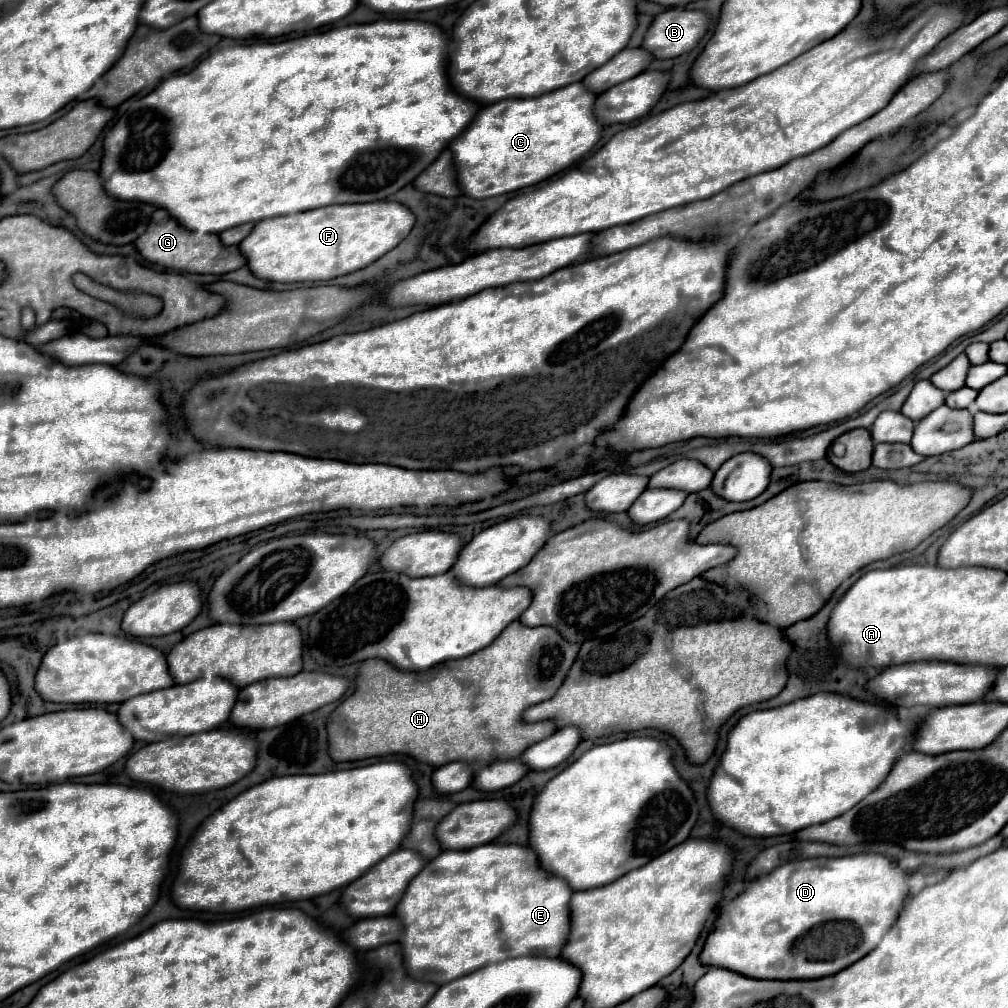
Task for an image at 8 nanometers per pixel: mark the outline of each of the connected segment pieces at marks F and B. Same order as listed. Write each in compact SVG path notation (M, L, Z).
M398 201L332 205L258 221L240 249L252 273L262 279L280 283L328 281L358 271L392 251L408 237L414 223L416 215Z
M674 7L656 15L642 47L656 59L672 59L682 53L690 53L702 41L708 27L710 13Z

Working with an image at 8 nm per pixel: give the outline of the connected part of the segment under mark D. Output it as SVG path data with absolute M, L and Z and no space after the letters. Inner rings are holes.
M856 853L856 855L846 855L846 857L816 857L816 859L804 859L804 861L792 861L786 865L776 867L772 873L762 875L760 879L752 881L746 891L742 891L720 915L720 919L716 921L714 929L710 931L706 945L700 953L700 961L706 965L714 965L714 967L726 967L732 971L738 971L746 977L754 977L754 979L820 979L826 975L834 975L840 969L846 969L848 965L856 963L858 959L862 959L864 955L868 955L884 937L884 933L888 933L888 929L894 925L904 901L910 895L910 879L912 873L900 869L898 861L894 857L888 857L884 853Z

